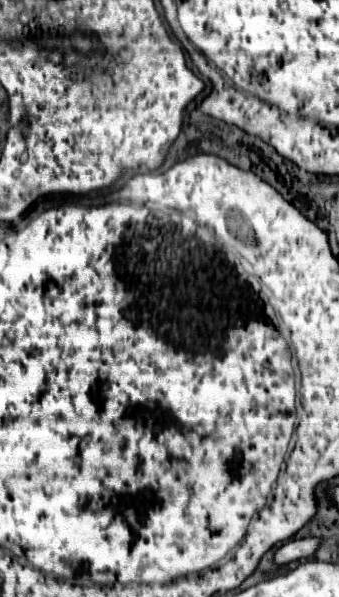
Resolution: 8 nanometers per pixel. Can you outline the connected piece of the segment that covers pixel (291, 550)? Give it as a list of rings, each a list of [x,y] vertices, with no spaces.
[[[319,537],[289,541],[275,553],[275,563],[289,563],[289,561],[297,561],[303,557],[311,557],[319,549],[319,545],[321,545]]]

